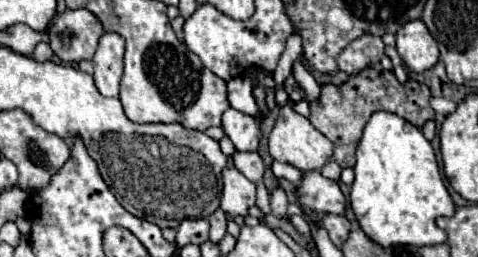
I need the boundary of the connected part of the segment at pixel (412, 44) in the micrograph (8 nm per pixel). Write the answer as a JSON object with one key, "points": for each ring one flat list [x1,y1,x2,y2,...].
{"points":[[422,20,406,22,396,32,396,50,412,72,426,72,438,62,438,44]]}

